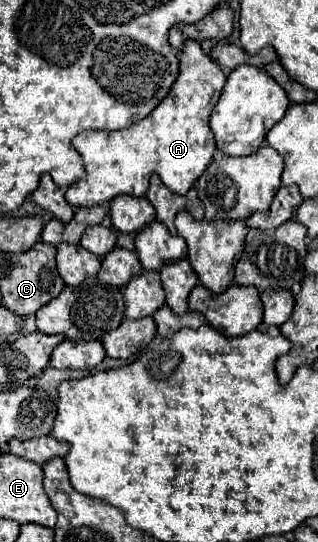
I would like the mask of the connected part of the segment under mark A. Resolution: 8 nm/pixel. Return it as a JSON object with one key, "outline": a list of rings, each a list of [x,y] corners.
{"outline":[[[194,40],[186,42],[178,58],[180,76],[174,82],[168,98],[164,98],[152,114],[124,130],[84,130],[74,136],[72,144],[80,152],[88,176],[64,192],[70,206],[96,206],[110,202],[120,194],[140,198],[148,192],[152,174],[158,174],[172,192],[186,194],[208,168],[216,150],[208,120],[224,90],[226,74],[208,54],[202,52],[200,44]]]}

